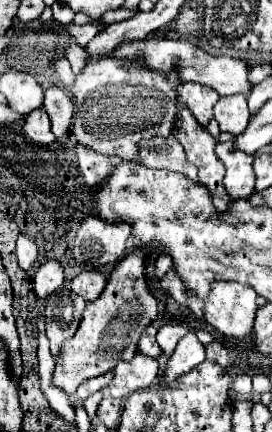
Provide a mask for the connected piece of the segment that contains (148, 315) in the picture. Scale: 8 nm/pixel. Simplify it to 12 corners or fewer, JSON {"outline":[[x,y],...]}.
{"outline":[[144,252],[116,264],[56,356],[52,384],[130,360],[158,318]]}

